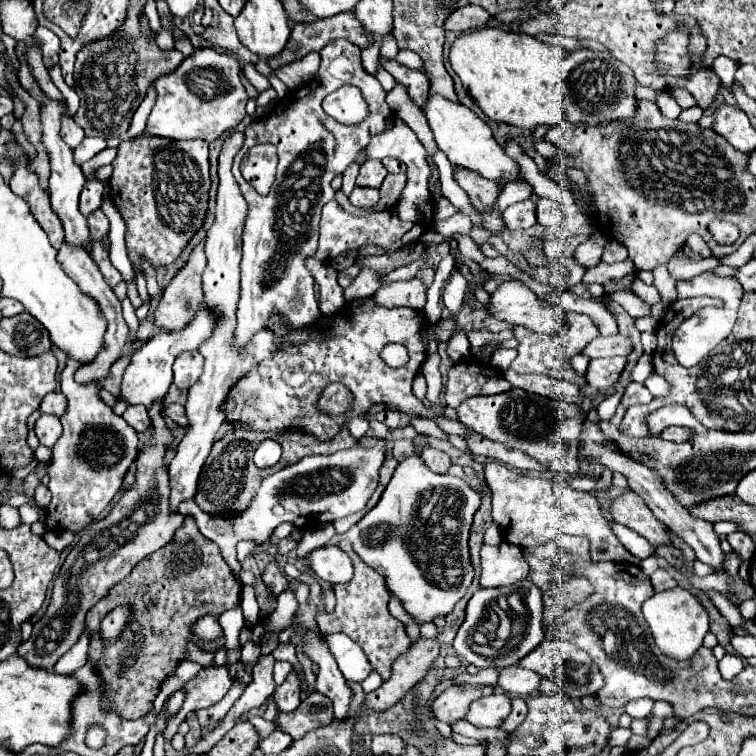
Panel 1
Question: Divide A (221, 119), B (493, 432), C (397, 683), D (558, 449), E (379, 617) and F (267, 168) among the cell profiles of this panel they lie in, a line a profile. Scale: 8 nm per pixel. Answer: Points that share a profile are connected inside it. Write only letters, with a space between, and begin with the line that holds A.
A
B D
C
E
F

